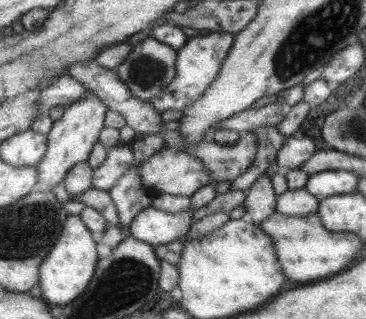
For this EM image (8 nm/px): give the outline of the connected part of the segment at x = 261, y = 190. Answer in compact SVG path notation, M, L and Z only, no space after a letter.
M266 172L258 176L258 179L246 190L241 206L244 215L241 220L258 225L275 212L277 194L273 191L270 178Z

